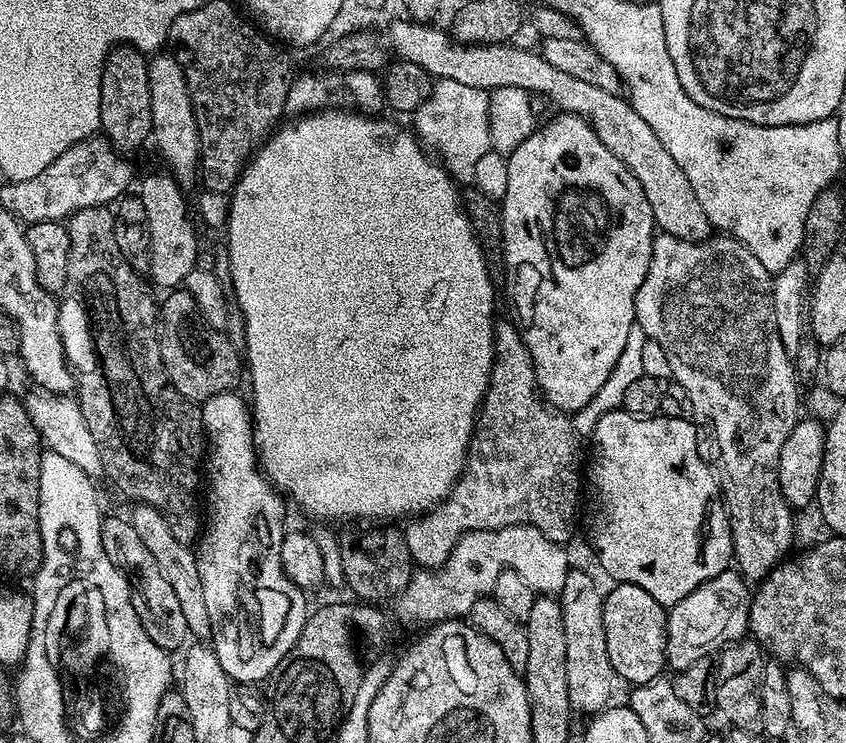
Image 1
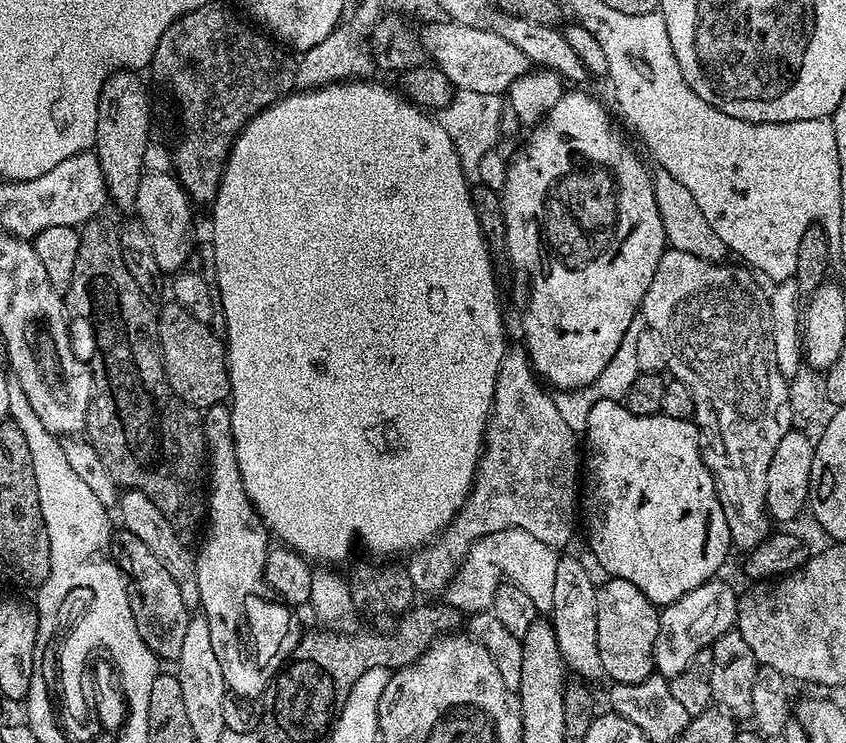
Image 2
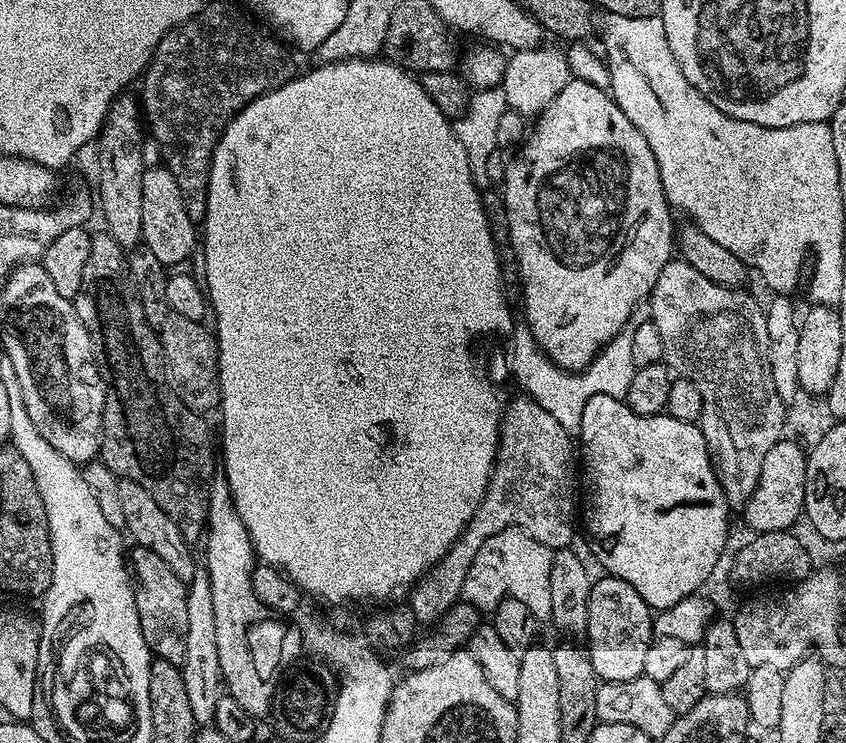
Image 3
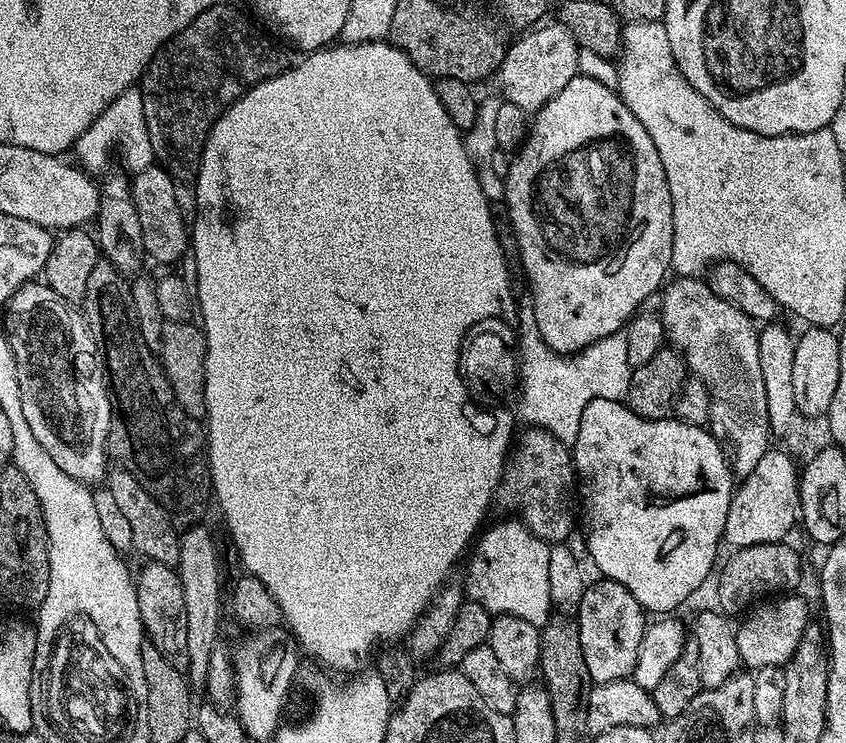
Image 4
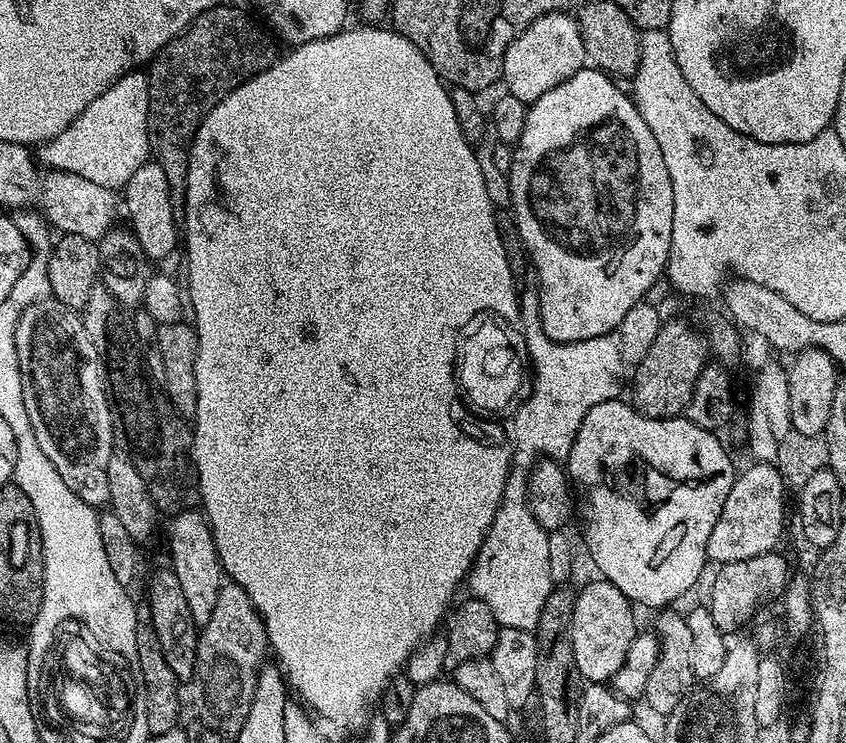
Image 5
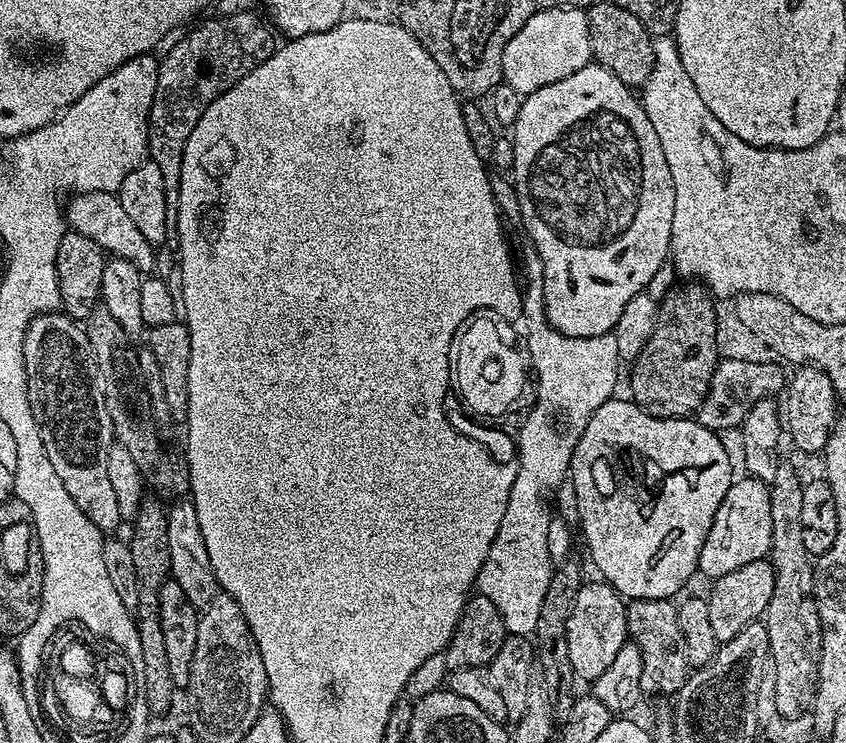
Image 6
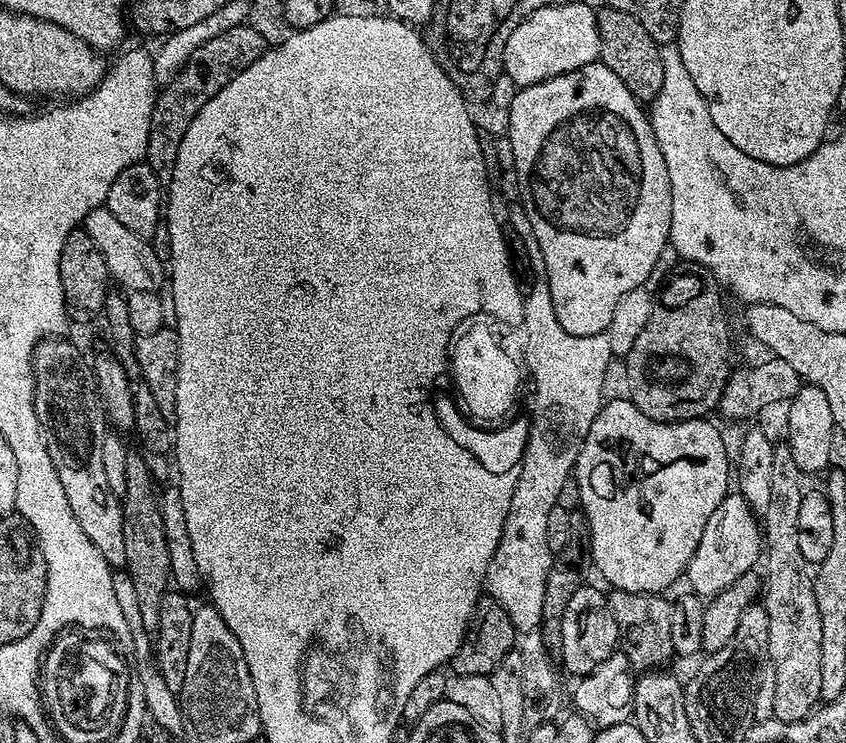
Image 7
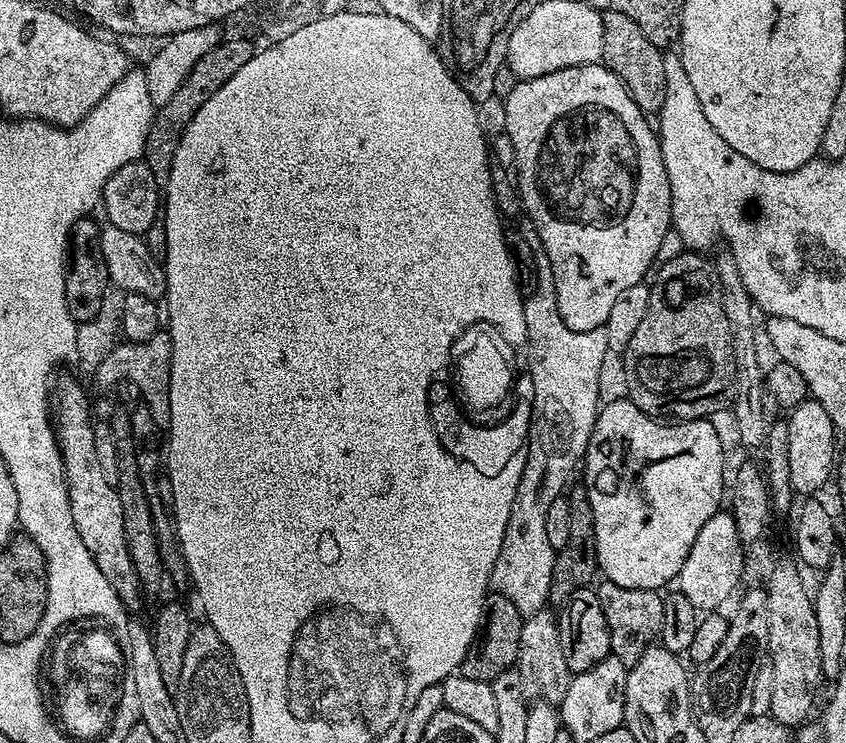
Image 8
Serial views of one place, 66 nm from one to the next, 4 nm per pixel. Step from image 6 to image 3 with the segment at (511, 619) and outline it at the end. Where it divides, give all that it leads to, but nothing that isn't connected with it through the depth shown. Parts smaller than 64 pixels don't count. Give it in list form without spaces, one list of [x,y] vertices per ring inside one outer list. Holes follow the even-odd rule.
[[[629,322],[624,329],[613,338],[592,361],[580,372],[568,372],[565,368],[558,367],[550,357],[539,350],[532,352],[507,353],[506,359],[510,369],[510,376],[516,379],[520,386],[519,391],[528,396],[546,414],[558,418],[562,430],[569,434],[579,433],[582,426],[582,410],[586,410],[586,402],[594,398],[594,394],[610,394],[621,398],[627,397],[630,390],[630,378],[634,378],[634,330],[636,324]],[[507,528],[494,538],[486,538],[482,542],[482,550],[474,562],[470,562],[470,574],[466,574],[463,603],[473,604],[481,613],[491,613],[509,598],[522,602],[534,614],[538,622],[552,619],[550,610],[550,566],[553,549],[542,546],[534,538],[530,538],[520,528]]]

